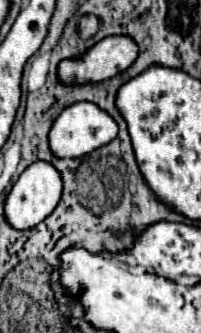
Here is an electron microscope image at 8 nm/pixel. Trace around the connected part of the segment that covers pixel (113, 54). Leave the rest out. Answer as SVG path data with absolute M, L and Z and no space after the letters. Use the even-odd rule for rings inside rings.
M107 36L101 42L97 42L93 48L89 48L85 52L85 58L77 60L77 62L61 62L59 66L59 74L61 74L61 82L101 82L107 78L113 78L121 72L125 72L139 56L139 46L131 36Z

